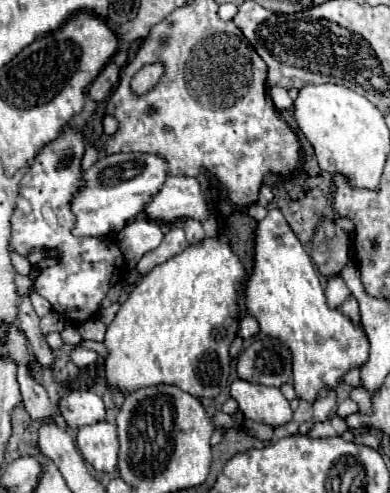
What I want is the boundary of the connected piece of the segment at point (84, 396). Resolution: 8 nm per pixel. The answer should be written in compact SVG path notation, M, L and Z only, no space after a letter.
M69 389L61 395L59 411L69 429L77 431L79 427L93 425L105 419L105 405L103 399L91 391L83 389Z

